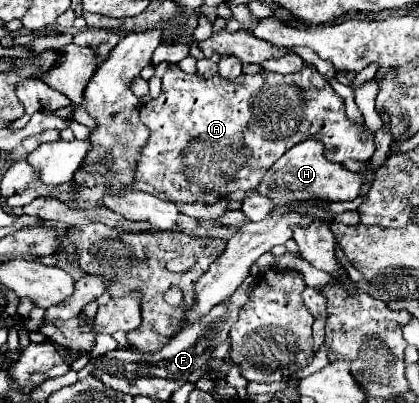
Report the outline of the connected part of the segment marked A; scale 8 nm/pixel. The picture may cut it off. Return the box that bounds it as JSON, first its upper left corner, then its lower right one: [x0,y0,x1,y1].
[134,65,376,203]

